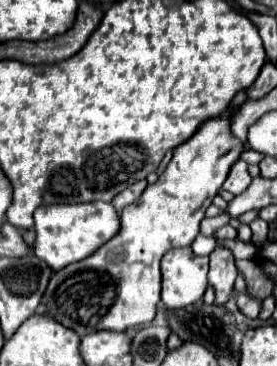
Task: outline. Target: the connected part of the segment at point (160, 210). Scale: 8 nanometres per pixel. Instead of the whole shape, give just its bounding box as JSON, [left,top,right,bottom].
[45,112,245,336]

